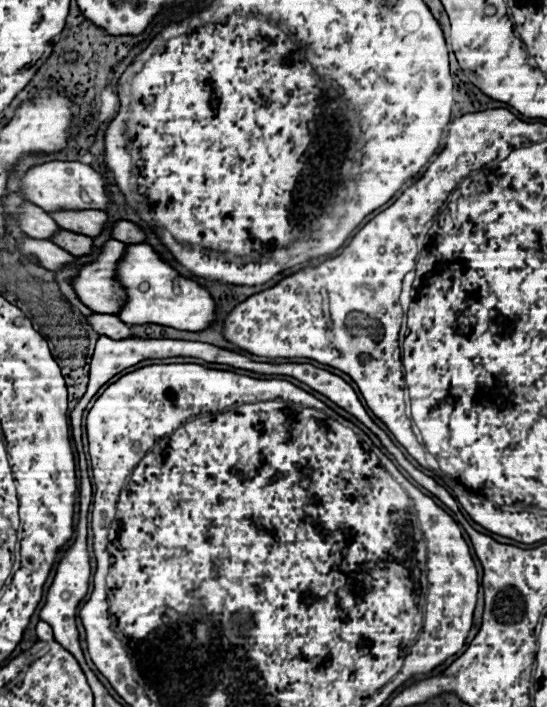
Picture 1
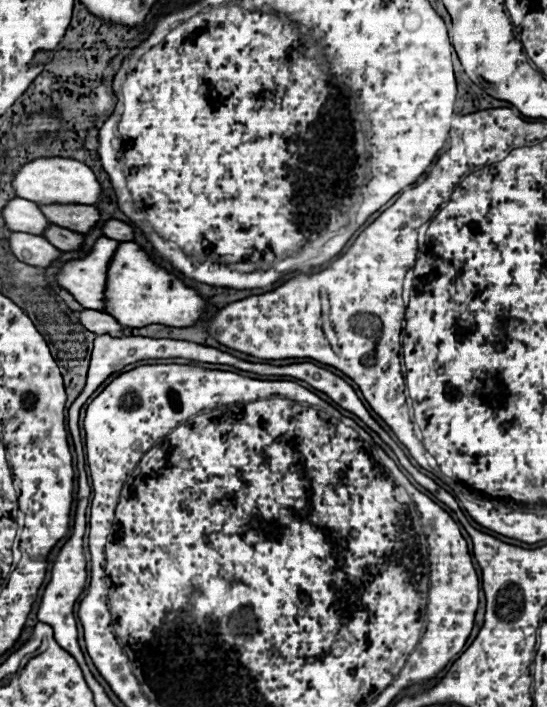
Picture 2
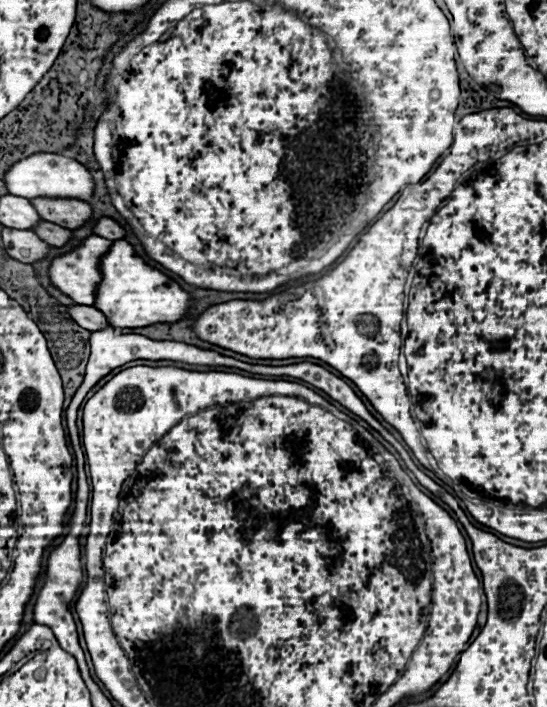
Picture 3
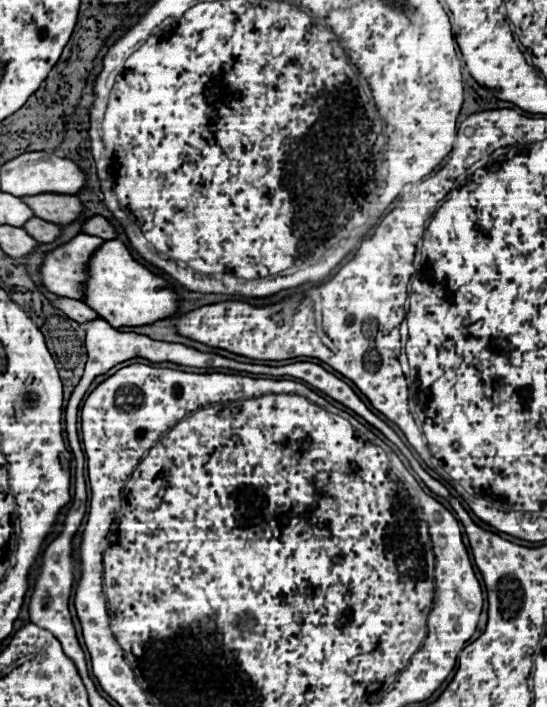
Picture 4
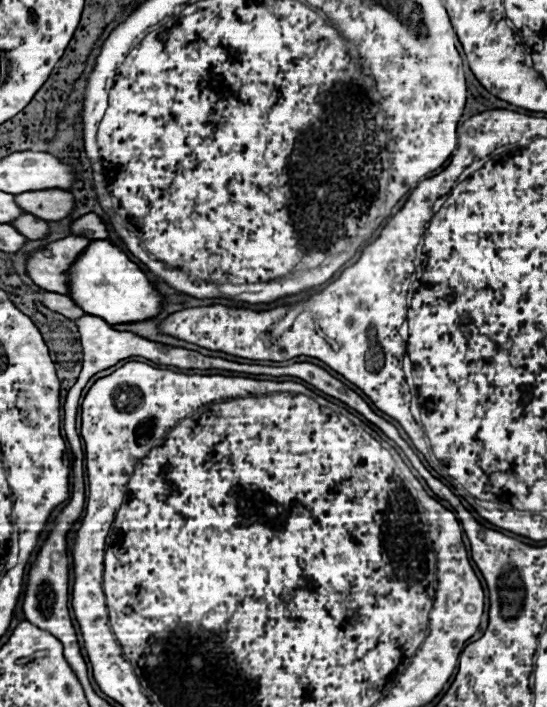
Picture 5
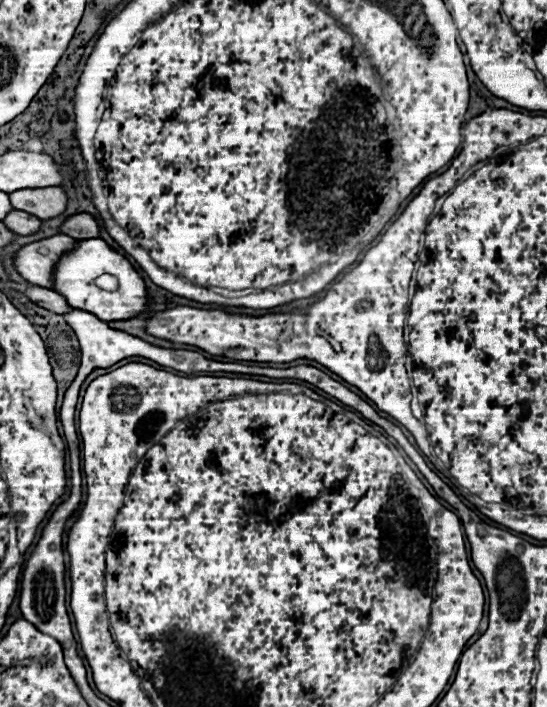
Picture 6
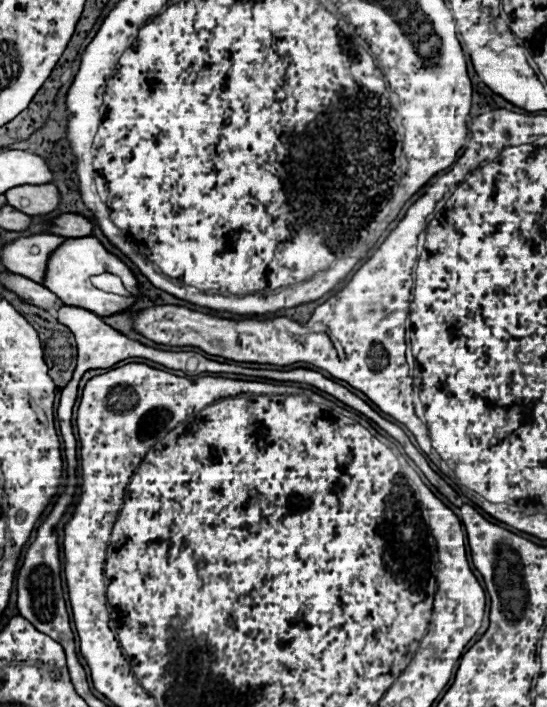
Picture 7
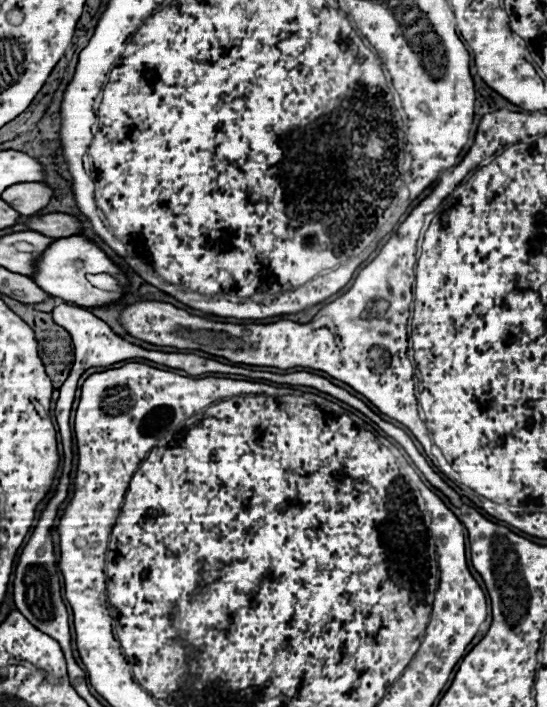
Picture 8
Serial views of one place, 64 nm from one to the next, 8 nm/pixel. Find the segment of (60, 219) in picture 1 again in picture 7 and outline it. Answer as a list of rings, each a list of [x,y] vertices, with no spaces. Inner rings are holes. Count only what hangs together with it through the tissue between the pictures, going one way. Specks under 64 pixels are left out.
[[[42,184],[42,186],[16,186],[8,190],[6,202],[14,206],[16,210],[28,214],[28,216],[44,216],[52,210],[56,210],[60,196],[58,188],[54,184]]]

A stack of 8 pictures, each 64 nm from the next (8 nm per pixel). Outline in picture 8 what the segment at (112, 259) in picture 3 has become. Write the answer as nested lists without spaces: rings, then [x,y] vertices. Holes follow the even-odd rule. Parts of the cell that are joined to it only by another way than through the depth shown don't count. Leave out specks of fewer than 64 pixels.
[[[68,236],[68,238],[58,238],[54,240],[44,254],[40,254],[40,258],[34,262],[34,272],[30,274],[30,278],[36,282],[36,286],[40,286],[44,292],[48,292],[54,298],[62,298],[64,302],[72,302],[76,306],[106,306],[106,304],[118,304],[122,300],[122,296],[118,292],[106,292],[100,288],[94,288],[88,280],[86,274],[112,274],[118,280],[122,280],[124,284],[128,284],[124,272],[112,264],[108,260],[108,256],[90,240],[82,238],[82,236]]]

